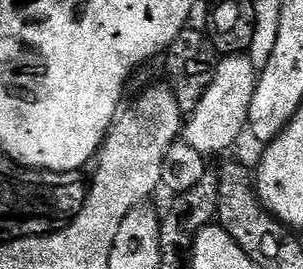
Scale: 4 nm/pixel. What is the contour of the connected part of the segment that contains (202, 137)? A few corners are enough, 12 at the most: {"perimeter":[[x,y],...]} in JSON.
{"perimeter":[[222,56],[185,144],[228,151],[247,131],[259,69]]}

